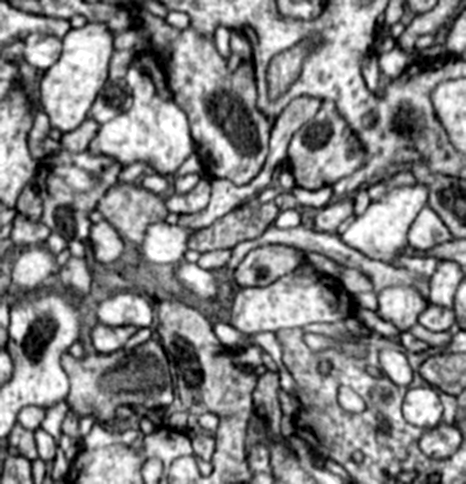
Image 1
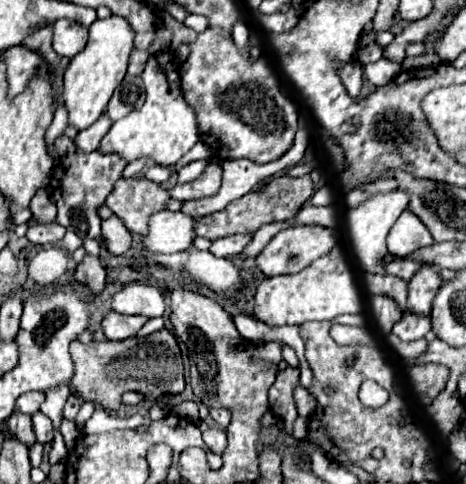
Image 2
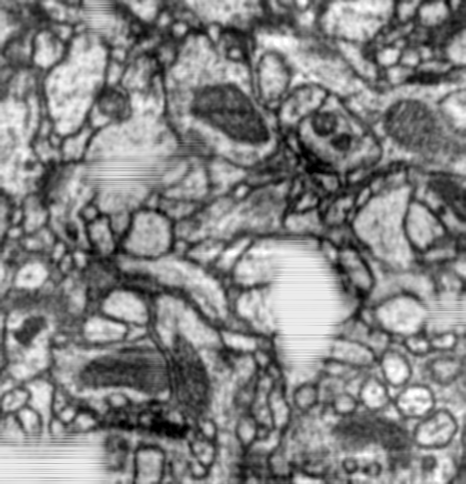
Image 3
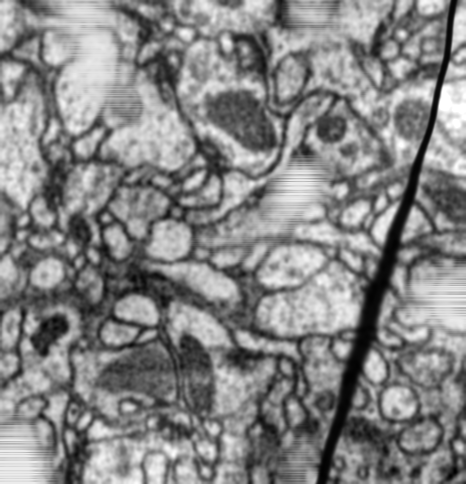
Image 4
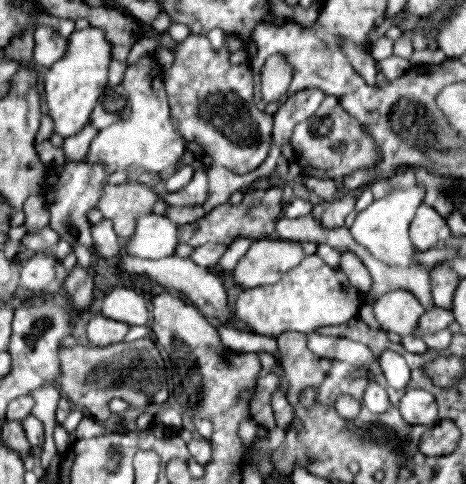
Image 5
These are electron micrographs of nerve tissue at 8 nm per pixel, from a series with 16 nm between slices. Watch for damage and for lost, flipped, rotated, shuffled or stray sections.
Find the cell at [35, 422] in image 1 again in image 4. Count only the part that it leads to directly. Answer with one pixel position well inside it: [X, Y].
[29, 411]

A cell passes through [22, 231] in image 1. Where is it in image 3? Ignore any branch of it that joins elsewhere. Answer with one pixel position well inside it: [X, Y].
[42, 243]

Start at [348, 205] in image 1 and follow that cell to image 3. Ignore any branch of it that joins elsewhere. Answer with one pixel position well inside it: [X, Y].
[337, 212]

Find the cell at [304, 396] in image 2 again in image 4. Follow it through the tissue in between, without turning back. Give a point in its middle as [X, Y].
[296, 414]

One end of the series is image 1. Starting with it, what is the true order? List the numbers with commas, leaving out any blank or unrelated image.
1, 2, 4, 5, 3

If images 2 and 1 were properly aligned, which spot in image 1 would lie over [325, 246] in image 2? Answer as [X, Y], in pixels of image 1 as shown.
[289, 264]

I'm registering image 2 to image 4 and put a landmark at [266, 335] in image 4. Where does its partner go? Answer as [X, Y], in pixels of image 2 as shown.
[267, 322]

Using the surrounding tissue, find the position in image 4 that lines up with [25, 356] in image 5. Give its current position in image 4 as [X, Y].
[35, 358]

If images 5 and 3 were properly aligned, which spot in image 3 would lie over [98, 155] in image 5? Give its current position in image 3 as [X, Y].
[96, 152]

